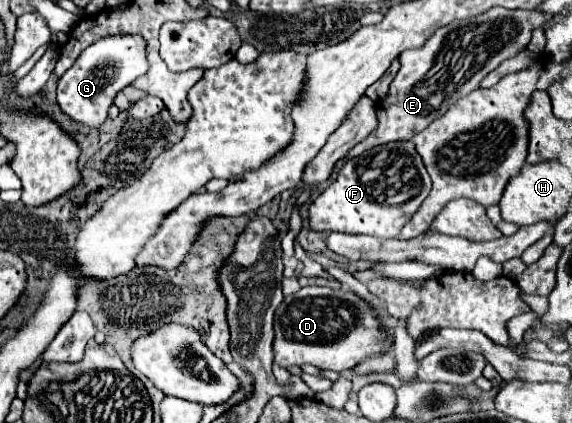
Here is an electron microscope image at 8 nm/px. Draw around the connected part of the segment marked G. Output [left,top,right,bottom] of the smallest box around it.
[58,36,146,128]

